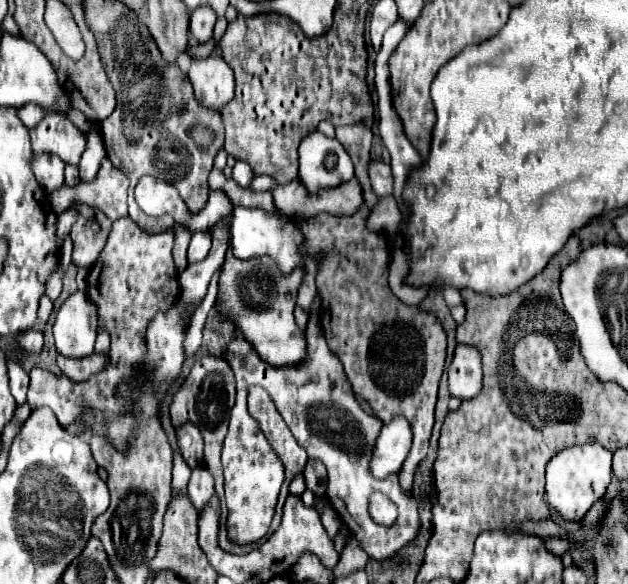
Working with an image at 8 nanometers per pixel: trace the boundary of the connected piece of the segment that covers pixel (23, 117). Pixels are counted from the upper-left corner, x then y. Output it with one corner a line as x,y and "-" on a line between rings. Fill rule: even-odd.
24,105
24,107
20,107
17,112
20,121
22,121
28,129
36,126
42,120
42,117
46,115
38,105

